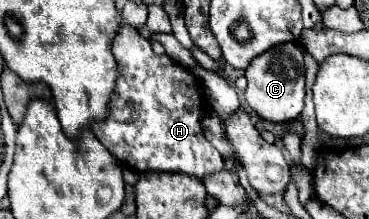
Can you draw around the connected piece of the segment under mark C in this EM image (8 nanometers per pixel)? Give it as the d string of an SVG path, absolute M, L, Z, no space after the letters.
M294 41L280 43L268 49L266 53L258 55L244 71L248 79L248 87L246 87L248 105L254 109L256 115L272 123L288 123L296 119L304 109L304 95L306 95L304 71L306 67L304 67L302 47Z

